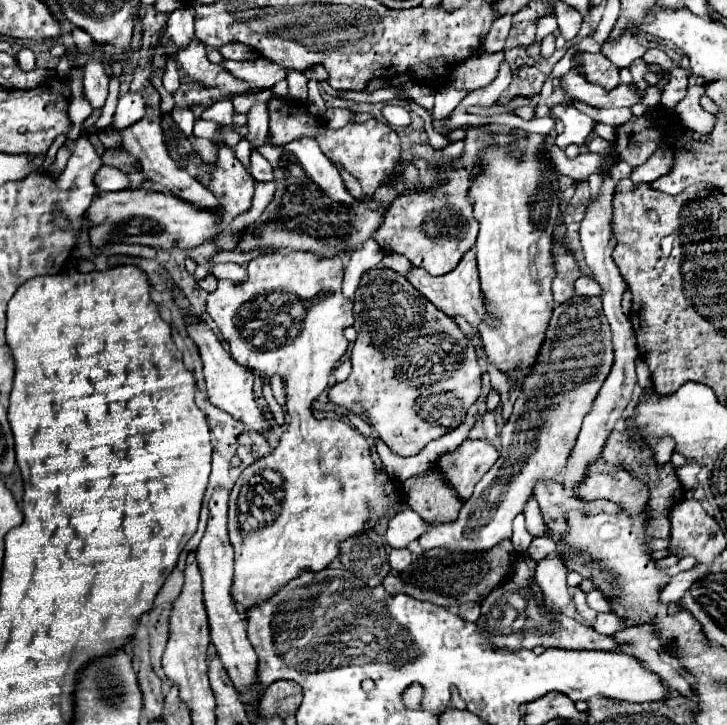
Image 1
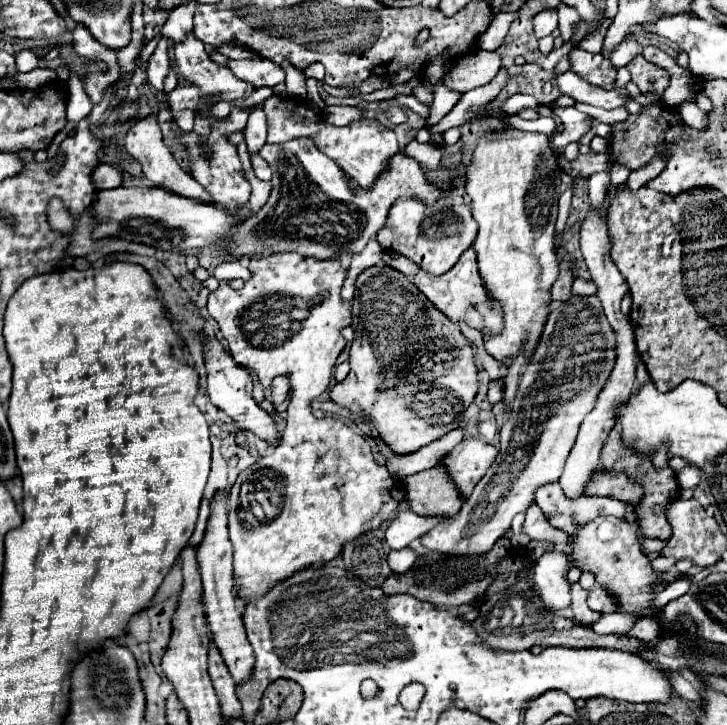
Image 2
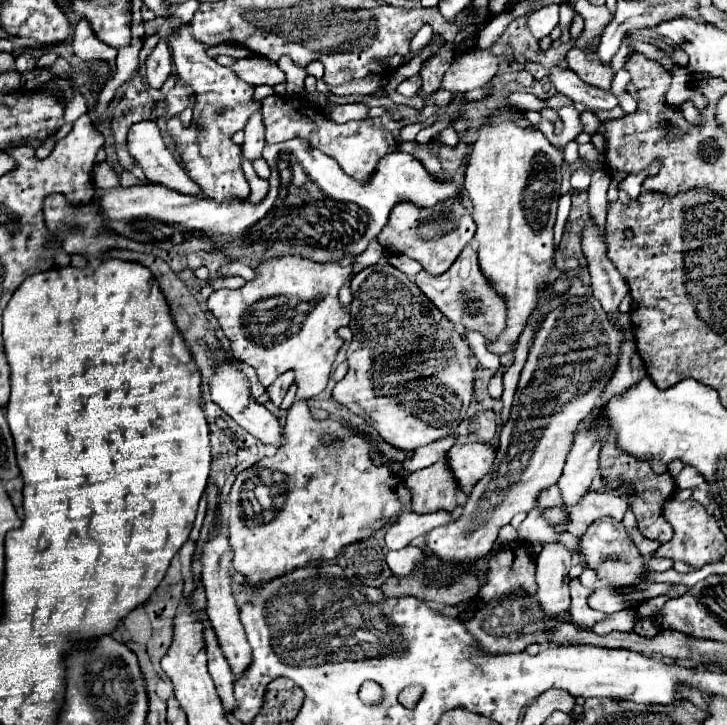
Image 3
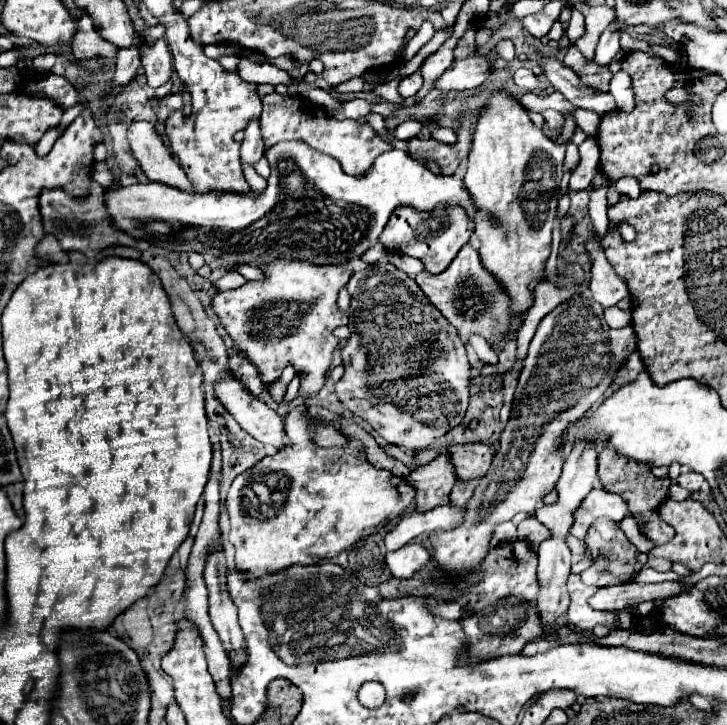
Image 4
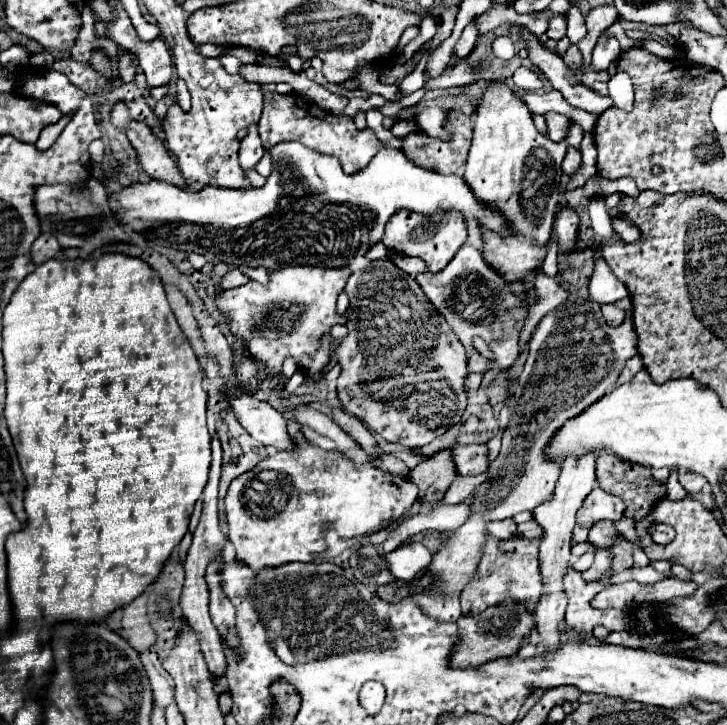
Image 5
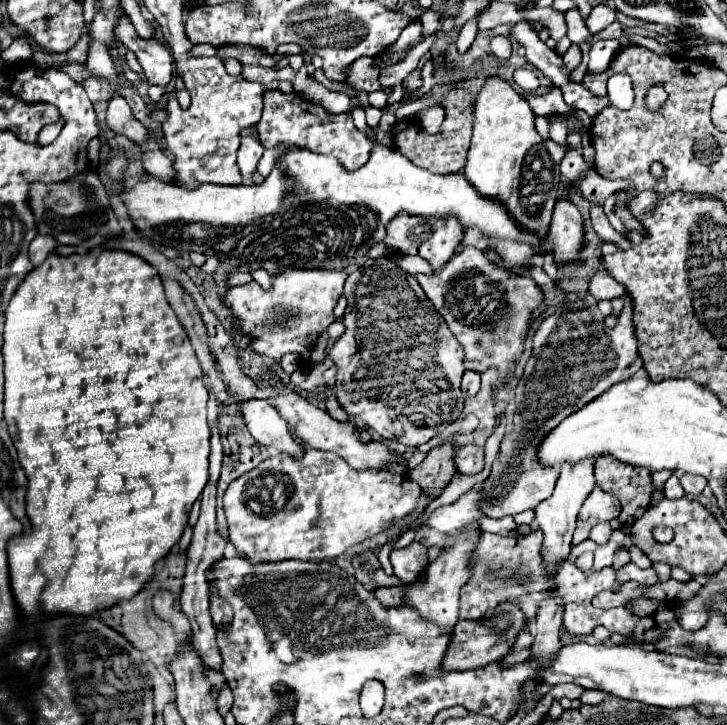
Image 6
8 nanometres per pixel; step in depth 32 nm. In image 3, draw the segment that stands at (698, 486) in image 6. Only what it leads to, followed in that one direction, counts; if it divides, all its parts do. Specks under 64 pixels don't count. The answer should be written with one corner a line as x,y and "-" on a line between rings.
686,466
686,468
678,474
678,478
676,478
676,484
678,484
680,488
688,488
688,490
696,490
702,482
704,482
704,478
702,478
696,470
692,470
690,466

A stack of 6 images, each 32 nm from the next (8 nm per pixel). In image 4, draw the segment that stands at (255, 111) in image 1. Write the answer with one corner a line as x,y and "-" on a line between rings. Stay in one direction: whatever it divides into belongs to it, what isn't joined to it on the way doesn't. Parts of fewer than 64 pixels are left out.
256,120
246,126
246,136
240,148
240,162
254,166
262,156
264,156
264,142
260,138
260,124

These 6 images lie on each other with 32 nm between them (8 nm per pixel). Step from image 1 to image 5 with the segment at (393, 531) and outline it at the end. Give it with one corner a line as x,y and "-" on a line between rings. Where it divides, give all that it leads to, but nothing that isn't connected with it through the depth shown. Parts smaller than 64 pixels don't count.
470,496
468,500
464,500
460,504
454,504
454,506
438,506
434,510
424,508
420,514
404,520
400,524
400,528
396,532
392,532
383,544
384,553
382,558
388,571
386,555
388,552
396,550
402,544
404,538
414,536
418,532
426,532
426,530
438,530
438,532
444,532
444,534
456,532
466,522
466,518
472,514
472,500
474,500
474,496

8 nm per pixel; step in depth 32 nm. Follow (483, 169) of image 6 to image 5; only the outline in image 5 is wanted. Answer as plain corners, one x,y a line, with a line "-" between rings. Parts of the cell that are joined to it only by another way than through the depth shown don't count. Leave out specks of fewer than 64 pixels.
504,82
488,84
476,106
474,136
464,180
472,186
476,198
498,206
516,230
518,238
500,238
498,234
480,230
484,238
484,258
490,266
508,276
510,282
530,278
532,270
536,270
538,262
546,256
546,244
560,202
560,164
566,148
566,142
556,144
536,130
530,108
516,92
512,92
512,88

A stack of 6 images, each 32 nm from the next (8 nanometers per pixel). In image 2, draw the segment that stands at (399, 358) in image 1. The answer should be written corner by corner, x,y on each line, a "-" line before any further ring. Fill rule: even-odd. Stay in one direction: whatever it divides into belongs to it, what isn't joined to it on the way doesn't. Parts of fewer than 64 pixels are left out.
372,266
372,268
366,268
366,270
356,278
356,284
354,284
354,286
356,286
356,292
354,292
352,324
350,324
352,330
354,330
354,342
352,342
350,352
348,352
350,374
348,374
342,382
338,382
338,384
332,388
330,398
332,398
336,404
340,404
340,406
348,408
350,412
354,412
358,418
370,422
370,424
378,430
380,438
382,438
396,454
410,454
410,452
416,452
418,448
422,448
422,446
426,446
426,444
430,444
430,442
434,442
434,440
446,436
450,430
454,430
454,428
460,426
460,422
462,422
462,412
470,406
470,402
474,400
474,396
476,396
476,392
478,392
478,378
476,378
478,368
476,368
476,364
474,364
474,350
472,350
472,346
468,344
468,340
462,336
462,332
458,332
458,328
456,328
448,318
444,318
444,314
440,314
440,310
436,310
436,306
432,306
432,302
428,302
428,298
424,298
424,294
420,294
420,290
416,290
416,286
414,286
402,272
398,272
398,270
390,268
390,266
-
430,338
432,338
432,340
430,340
-
434,338
438,338
438,340
434,340
-
440,338
442,338
442,340
440,340
-
406,354
408,354
408,358
404,358
-
450,376
452,376
452,390
456,392
458,398
462,398
462,400
468,398
468,404
456,404
456,406
454,406
454,404
442,404
442,402
440,402
442,398
424,398
424,392
430,392
430,390
436,390
436,388
446,388
-
408,390
410,390
410,392
408,392
-
418,394
420,394
420,398
424,398
426,402
416,404
-
430,400
432,400
432,402
430,402
-
436,400
438,400
438,402
436,402

